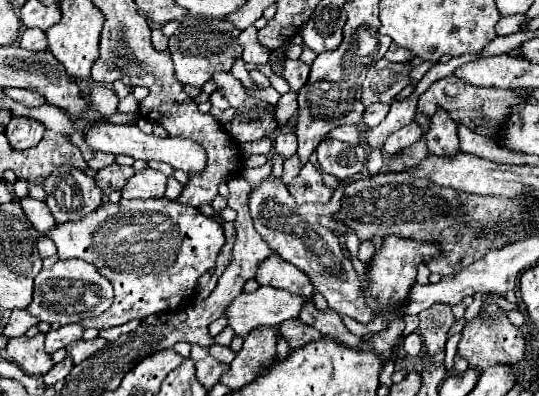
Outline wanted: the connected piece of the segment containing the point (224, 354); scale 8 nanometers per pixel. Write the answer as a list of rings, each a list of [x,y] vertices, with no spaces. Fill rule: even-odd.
[[[211,345],[209,347],[209,355],[215,357],[219,363],[223,365],[229,365],[229,361],[233,361],[233,351],[229,347],[223,347],[223,345]]]

